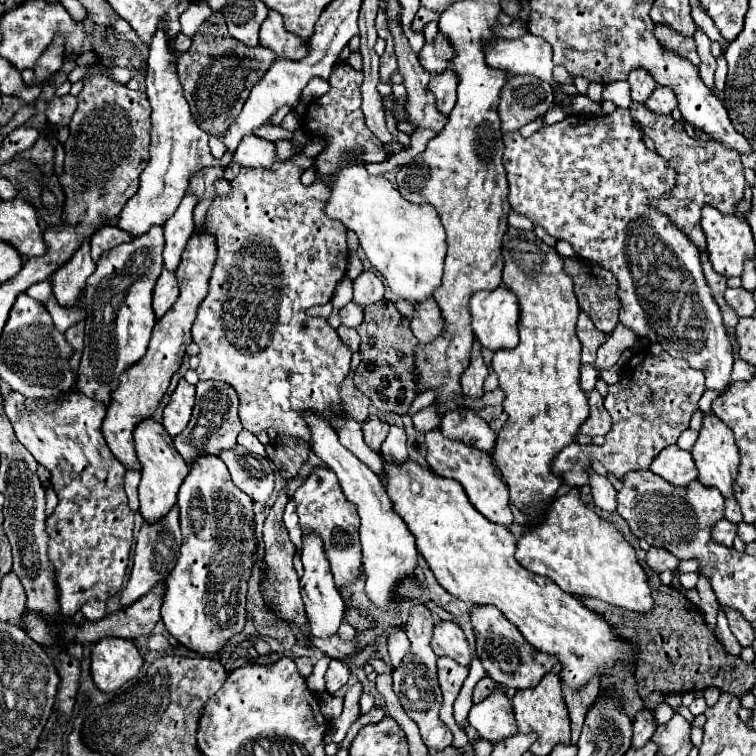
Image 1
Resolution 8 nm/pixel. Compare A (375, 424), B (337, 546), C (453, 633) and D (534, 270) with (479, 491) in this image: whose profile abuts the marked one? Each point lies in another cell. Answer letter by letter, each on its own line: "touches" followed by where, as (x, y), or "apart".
A: apart
B: apart
C: apart
D: touches (501, 477)

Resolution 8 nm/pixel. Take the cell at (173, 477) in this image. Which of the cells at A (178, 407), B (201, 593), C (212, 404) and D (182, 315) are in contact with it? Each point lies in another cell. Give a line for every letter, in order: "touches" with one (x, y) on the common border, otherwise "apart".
A: touches (166, 430)
B: touches (181, 485)
C: touches (178, 452)
D: touches (134, 442)

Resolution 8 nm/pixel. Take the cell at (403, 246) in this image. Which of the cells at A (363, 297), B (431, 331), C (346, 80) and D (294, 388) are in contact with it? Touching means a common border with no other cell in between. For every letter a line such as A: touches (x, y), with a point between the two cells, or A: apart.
A: touches (383, 280)
B: touches (421, 300)
C: touches (344, 166)
D: touches (325, 203)

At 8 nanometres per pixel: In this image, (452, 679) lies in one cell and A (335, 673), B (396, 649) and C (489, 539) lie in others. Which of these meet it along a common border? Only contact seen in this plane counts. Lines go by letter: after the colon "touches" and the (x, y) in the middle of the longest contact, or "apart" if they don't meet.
A: apart
B: apart
C: apart

